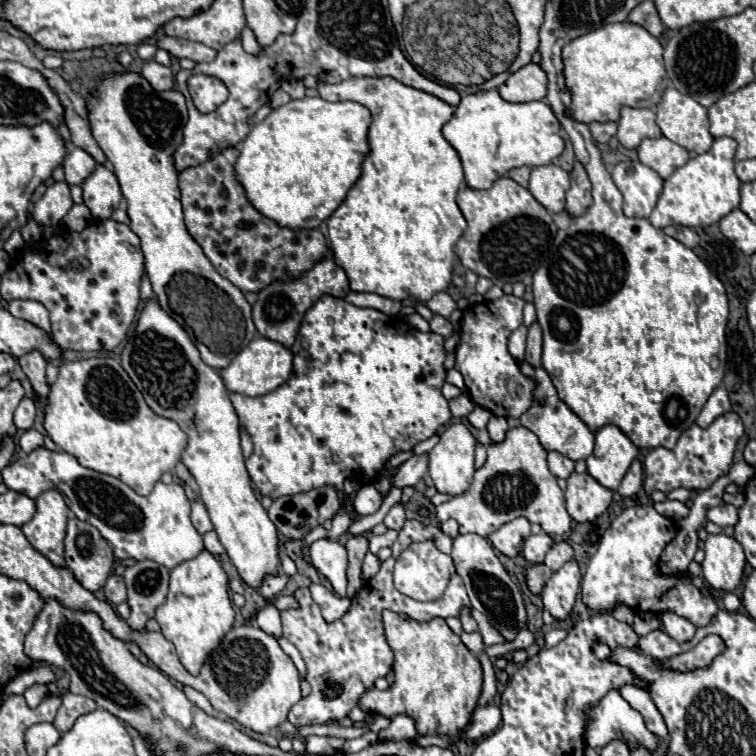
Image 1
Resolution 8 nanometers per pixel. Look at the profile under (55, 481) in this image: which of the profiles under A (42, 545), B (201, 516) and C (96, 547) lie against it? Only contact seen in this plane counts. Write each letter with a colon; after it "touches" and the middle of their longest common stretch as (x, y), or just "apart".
A: touches (59, 493)
B: touches (191, 521)
C: touches (97, 531)

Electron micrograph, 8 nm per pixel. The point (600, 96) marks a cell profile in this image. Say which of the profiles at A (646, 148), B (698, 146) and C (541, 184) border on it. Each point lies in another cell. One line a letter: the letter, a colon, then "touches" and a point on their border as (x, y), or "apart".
A: apart
B: touches (659, 97)
C: apart

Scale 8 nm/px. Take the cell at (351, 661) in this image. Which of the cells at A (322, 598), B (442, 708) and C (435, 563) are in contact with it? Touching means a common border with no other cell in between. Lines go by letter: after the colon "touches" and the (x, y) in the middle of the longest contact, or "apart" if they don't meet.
A: touches (320, 609)
B: touches (408, 617)
C: touches (412, 597)

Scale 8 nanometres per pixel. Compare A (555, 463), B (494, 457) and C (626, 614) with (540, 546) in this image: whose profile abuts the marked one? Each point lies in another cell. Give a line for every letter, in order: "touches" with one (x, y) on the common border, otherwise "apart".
A: apart
B: touches (550, 535)
C: apart

